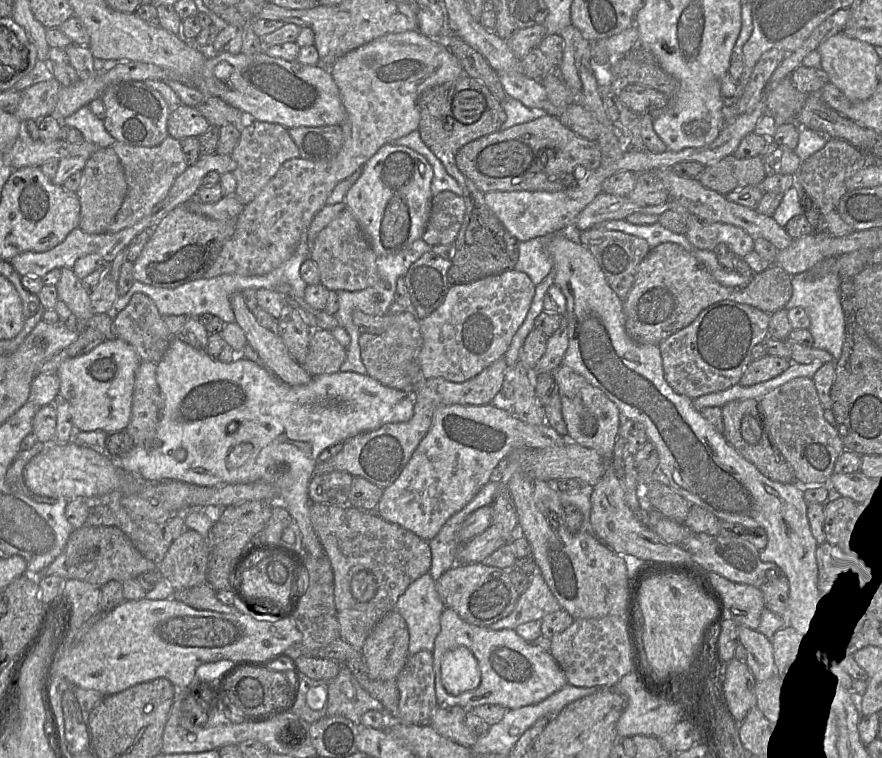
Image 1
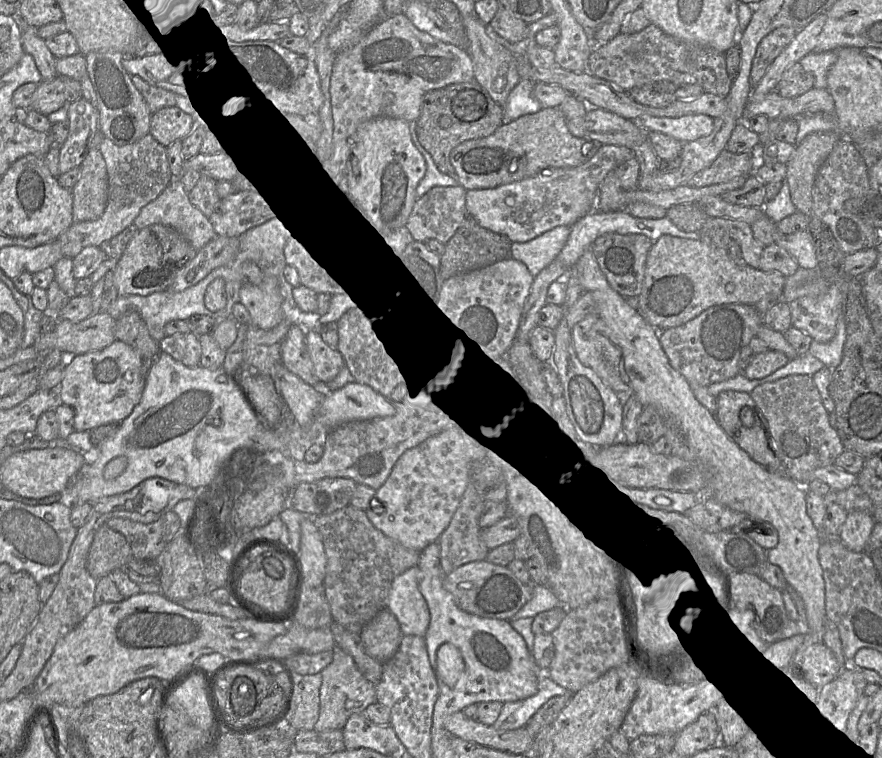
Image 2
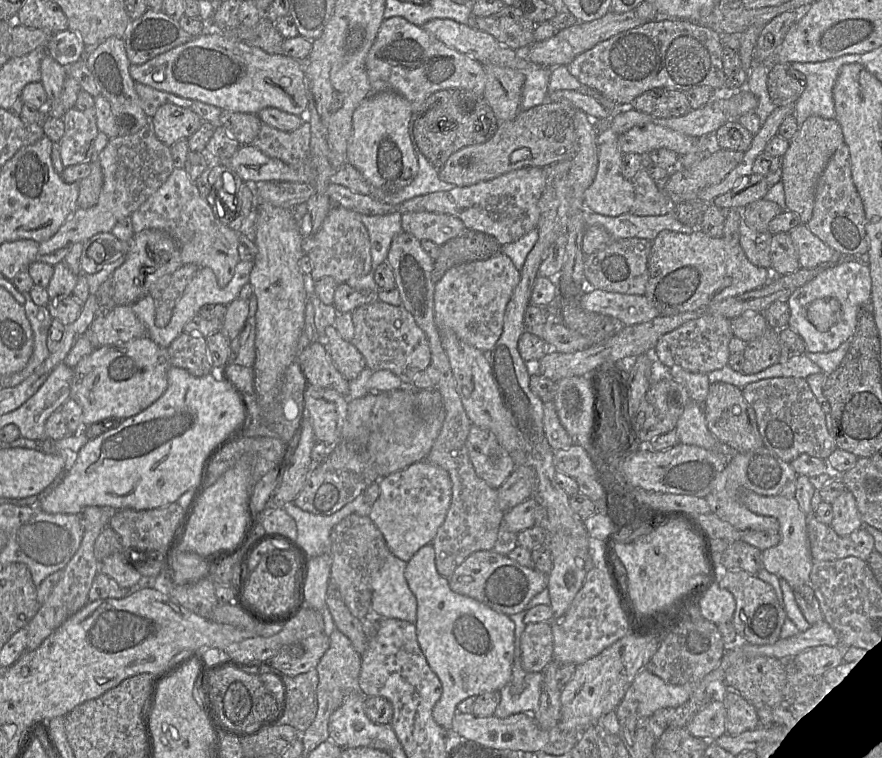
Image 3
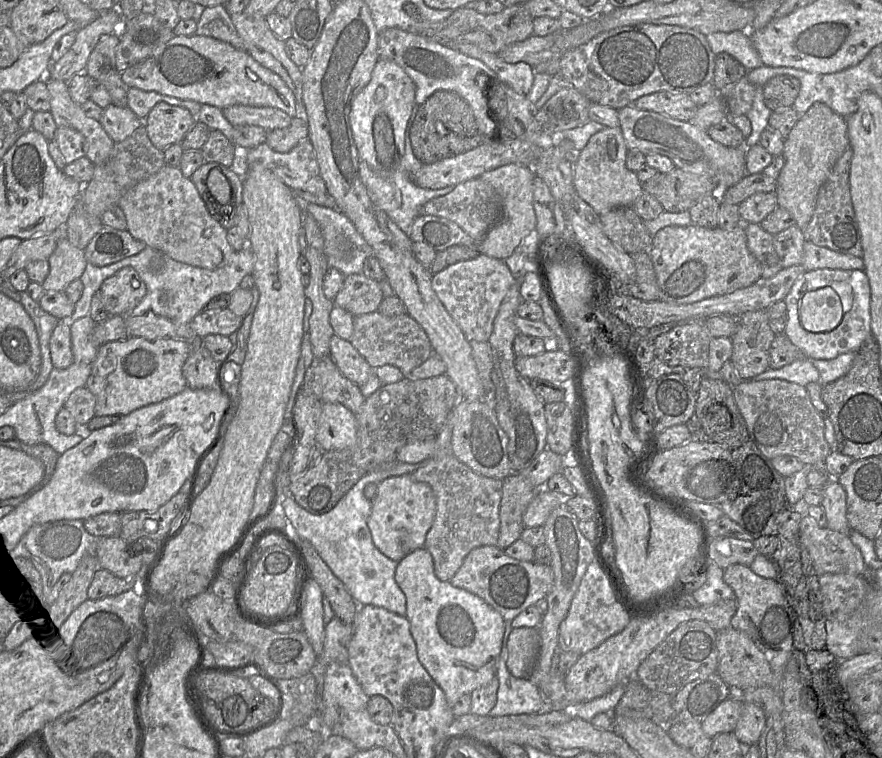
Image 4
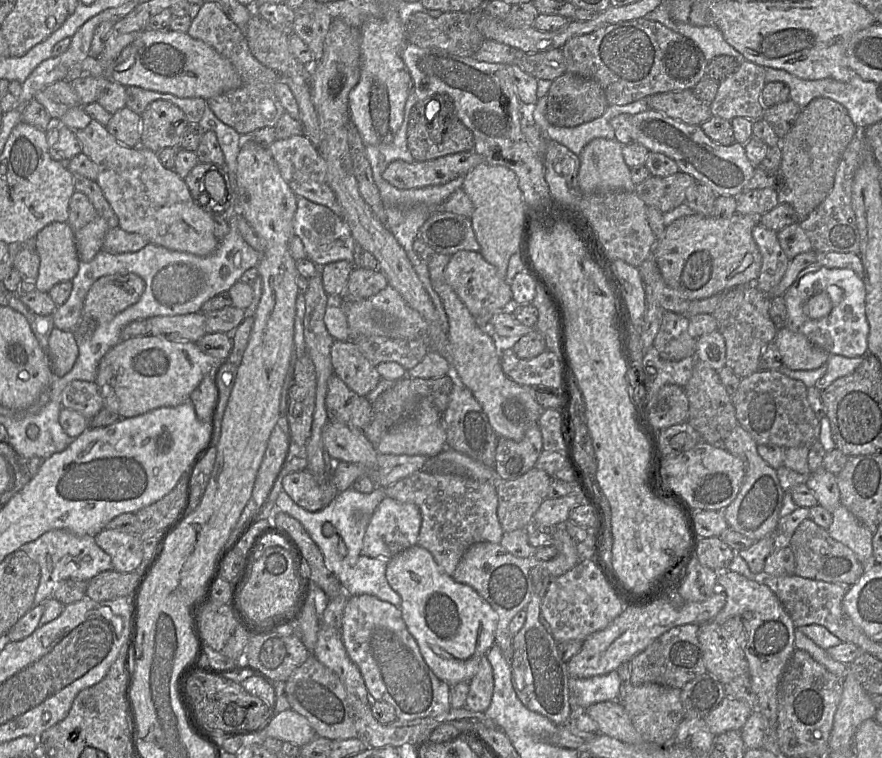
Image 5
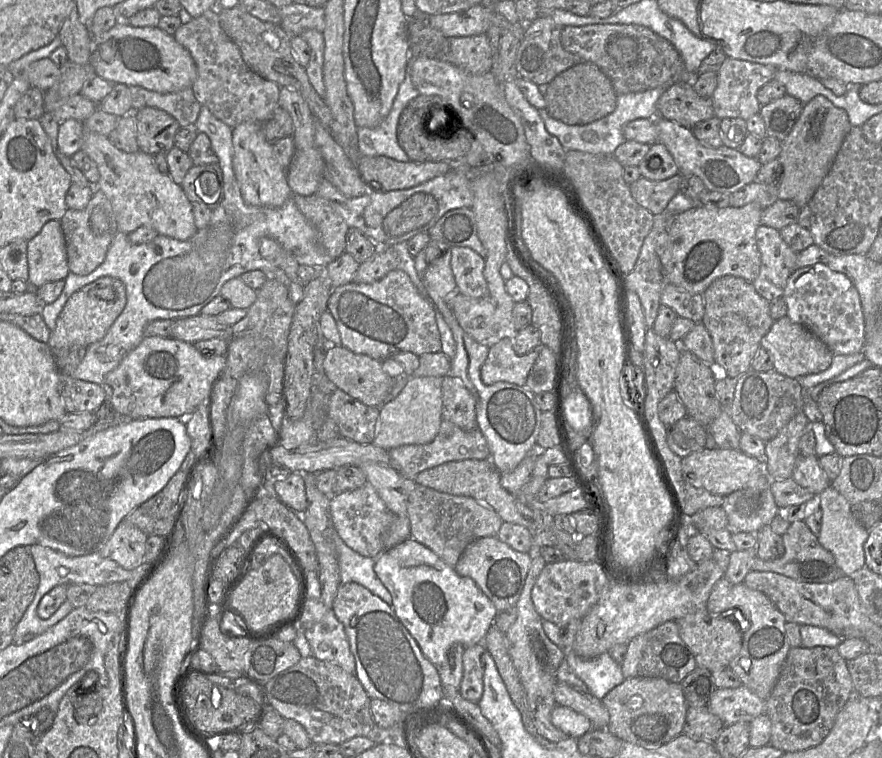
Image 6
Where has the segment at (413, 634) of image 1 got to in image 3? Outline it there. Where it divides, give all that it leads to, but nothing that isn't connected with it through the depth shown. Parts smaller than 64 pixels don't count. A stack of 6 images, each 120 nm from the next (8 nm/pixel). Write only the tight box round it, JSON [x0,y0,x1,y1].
[372,554,417,624]

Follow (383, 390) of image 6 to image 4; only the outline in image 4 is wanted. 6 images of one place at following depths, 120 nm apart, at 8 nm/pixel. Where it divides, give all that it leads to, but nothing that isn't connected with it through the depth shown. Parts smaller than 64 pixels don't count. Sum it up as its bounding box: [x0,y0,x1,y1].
[330,334,374,387]

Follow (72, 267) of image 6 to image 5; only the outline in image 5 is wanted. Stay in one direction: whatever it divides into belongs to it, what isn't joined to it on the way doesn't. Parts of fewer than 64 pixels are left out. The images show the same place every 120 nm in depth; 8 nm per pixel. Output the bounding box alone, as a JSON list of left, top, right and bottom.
[74,215,109,262]

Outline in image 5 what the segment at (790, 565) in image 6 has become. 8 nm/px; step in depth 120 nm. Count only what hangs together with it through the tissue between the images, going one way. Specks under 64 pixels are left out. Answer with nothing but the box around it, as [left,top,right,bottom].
[789,518,866,586]

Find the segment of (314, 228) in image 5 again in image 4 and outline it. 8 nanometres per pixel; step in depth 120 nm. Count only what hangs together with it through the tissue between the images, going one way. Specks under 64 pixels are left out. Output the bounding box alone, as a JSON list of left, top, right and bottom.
[303,203,373,277]

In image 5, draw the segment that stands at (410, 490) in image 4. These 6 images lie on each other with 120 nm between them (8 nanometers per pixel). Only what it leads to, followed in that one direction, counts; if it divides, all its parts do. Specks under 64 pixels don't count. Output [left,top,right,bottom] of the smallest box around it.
[362,497,421,559]

